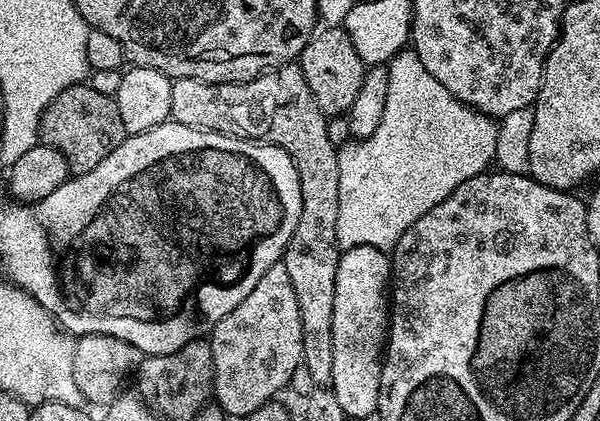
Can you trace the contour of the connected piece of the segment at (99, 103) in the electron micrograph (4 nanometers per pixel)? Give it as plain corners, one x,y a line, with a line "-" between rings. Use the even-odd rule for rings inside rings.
88,82
64,89
42,115
41,143
60,150
74,176
96,170
96,166
100,166
100,162
104,162
104,158
108,158
108,154
112,154
112,150
116,150
127,135
124,122
120,122
120,110
116,110
114,97
92,90

